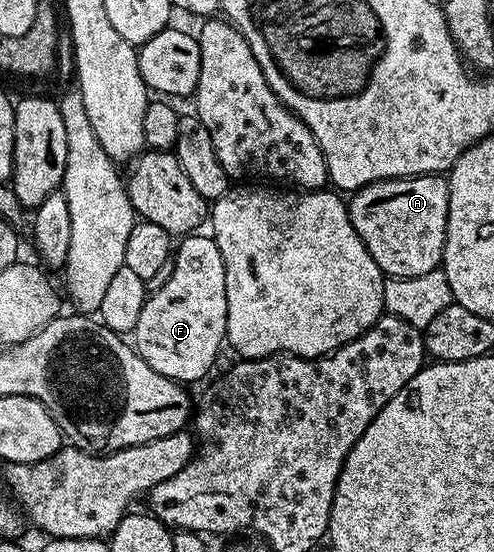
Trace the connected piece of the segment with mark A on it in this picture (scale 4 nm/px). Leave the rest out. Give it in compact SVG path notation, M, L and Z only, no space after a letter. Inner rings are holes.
M445 176L393 177L390 181L377 181L366 185L351 197L354 198L349 198L348 208L352 223L383 274L390 277L415 277L441 266L450 198L450 187Z

